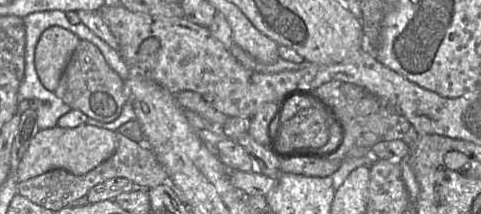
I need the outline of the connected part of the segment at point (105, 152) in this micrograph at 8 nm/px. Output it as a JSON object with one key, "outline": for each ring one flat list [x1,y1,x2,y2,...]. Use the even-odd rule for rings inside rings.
{"outline":[[82,124,74,128,55,126,40,129,22,157,18,170,18,183,54,169,63,169,74,175,84,175,110,158,116,151,116,132]]}

